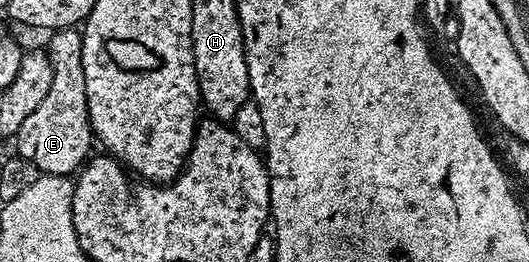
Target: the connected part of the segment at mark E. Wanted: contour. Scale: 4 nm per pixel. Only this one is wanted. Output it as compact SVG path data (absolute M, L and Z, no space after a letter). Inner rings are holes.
M82 39L55 42L49 47L53 82L49 85L49 94L41 101L41 106L33 110L31 120L25 118L17 137L17 155L27 159L39 168L40 173L48 176L66 176L78 173L85 161L92 155L93 133L89 110L83 112L85 94L85 66L83 65Z

